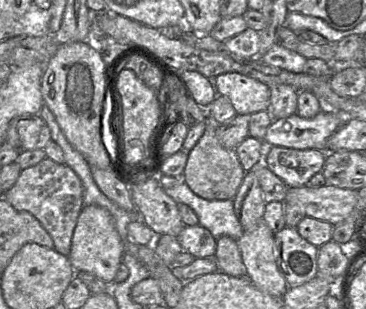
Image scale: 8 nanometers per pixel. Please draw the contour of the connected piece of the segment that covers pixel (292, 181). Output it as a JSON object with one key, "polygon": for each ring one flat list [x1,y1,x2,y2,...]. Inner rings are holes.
{"polygon":[[264,143,264,165,278,176,288,188,302,187,307,185,313,175,322,171,327,153,318,149,294,149]]}

